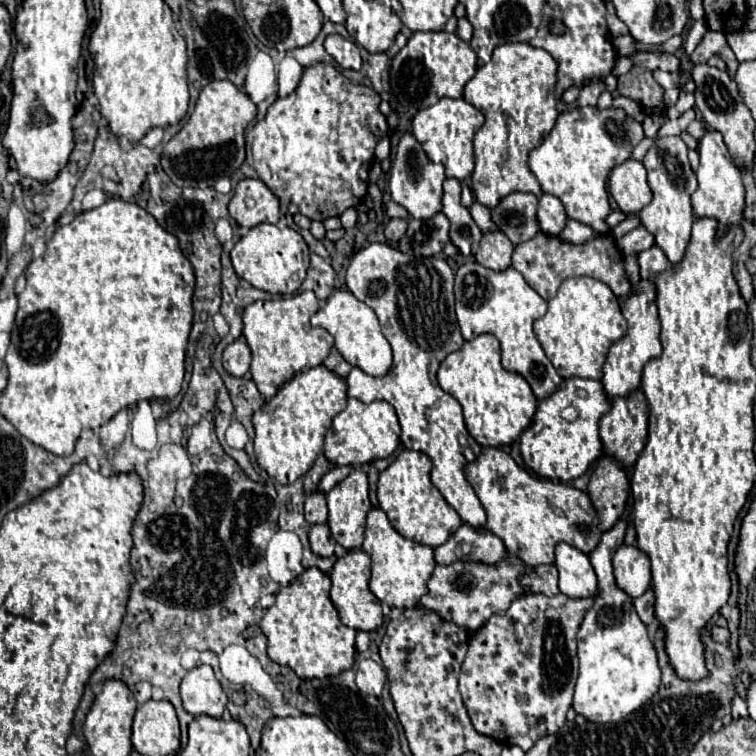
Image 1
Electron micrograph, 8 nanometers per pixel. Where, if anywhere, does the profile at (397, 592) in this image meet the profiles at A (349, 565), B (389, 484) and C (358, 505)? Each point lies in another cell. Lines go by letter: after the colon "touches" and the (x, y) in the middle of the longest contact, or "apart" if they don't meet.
A: touches (370, 576)
B: touches (400, 533)
C: touches (365, 528)

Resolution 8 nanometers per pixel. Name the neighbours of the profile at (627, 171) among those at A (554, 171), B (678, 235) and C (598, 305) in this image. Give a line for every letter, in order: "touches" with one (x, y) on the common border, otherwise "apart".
A: touches (618, 165)
B: touches (648, 185)
C: apart

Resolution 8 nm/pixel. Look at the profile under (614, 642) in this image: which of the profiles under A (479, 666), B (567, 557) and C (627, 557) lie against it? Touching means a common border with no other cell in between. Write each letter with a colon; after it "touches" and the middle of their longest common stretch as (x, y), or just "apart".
A: touches (576, 651)
B: touches (594, 573)
C: touches (614, 576)

